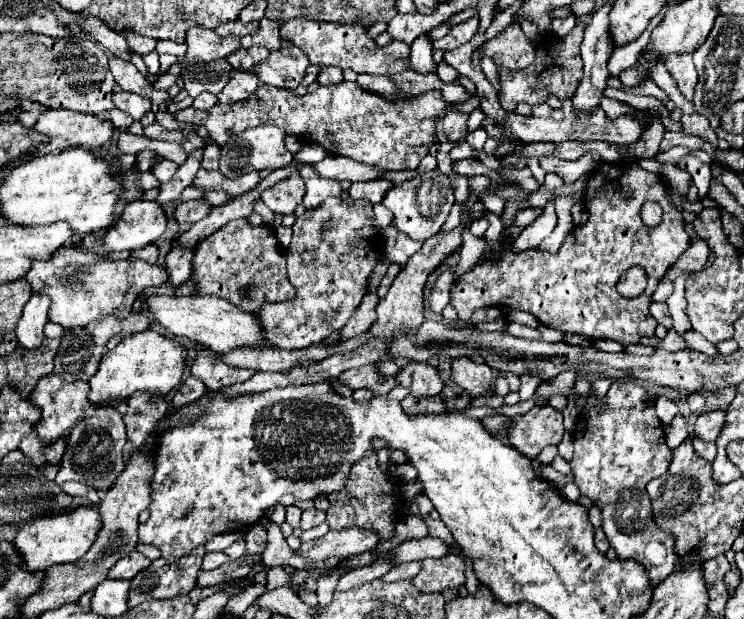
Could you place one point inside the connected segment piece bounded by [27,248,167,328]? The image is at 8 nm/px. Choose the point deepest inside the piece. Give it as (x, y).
(80, 292)

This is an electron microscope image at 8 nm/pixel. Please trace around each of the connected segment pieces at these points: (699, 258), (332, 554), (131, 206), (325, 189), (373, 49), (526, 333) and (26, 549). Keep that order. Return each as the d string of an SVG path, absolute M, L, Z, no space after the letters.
M693 240L693 244L679 256L679 260L667 270L667 278L675 280L681 272L695 272L705 266L709 256L709 246L705 240Z
M345 528L339 532L329 530L325 536L299 546L297 554L311 562L323 562L327 558L347 558L375 548L379 538L375 532L363 532L361 528Z
M129 202L117 222L103 236L103 250L137 250L153 244L165 232L163 208L155 202Z
M303 166L299 170L301 178L305 180L307 194L303 198L305 208L317 208L321 202L325 202L329 196L341 196L341 186L337 180L325 180L321 178L311 166Z
M291 18L285 22L279 22L281 36L301 48L311 64L325 64L325 66L339 66L339 68L351 68L355 72L365 74L377 74L377 76L389 76L401 70L409 68L409 44L405 42L393 42L383 48L379 48L369 36L367 30L361 24L355 26L343 26L343 24L331 24L331 22L313 22L303 18Z
M505 324L505 332L509 332L511 336L515 338L529 338L529 340L537 340L541 338L539 332L535 328L529 328L529 326L521 326L521 324Z
M79 508L75 512L69 512L69 514L45 516L45 518L35 518L31 522L27 522L17 532L13 544L19 550L25 568L45 570L45 568L55 566L55 564L79 560L87 552L87 548L93 544L99 528L101 528L101 524L99 524L97 508Z

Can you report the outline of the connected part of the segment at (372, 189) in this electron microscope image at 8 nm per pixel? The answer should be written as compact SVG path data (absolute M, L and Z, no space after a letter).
M371 180L371 182L355 182L349 188L349 196L353 200L361 198L361 200L369 200L371 204L381 202L381 198L385 196L387 188L391 188L393 184L389 180Z

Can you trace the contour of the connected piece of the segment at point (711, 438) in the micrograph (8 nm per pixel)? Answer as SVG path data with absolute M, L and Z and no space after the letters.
M711 410L711 412L703 412L697 416L695 422L695 430L693 434L701 440L707 442L715 442L715 438L719 436L719 428L723 426L723 410Z

